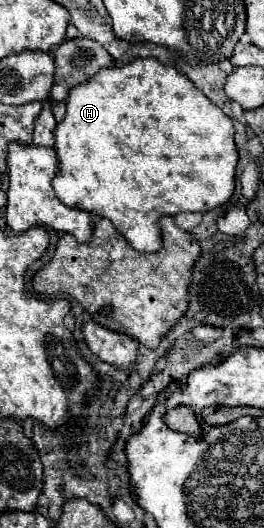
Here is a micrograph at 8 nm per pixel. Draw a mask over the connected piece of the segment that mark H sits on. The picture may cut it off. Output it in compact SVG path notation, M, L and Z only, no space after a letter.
M137 58L119 68L117 66L101 68L101 72L97 72L97 76L93 76L93 80L79 84L79 88L73 88L73 92L69 92L65 104L67 104L65 118L55 128L55 146L53 148L57 152L59 170L51 180L53 190L63 204L109 218L113 222L113 226L131 242L131 246L135 250L157 252L161 248L161 232L159 232L159 224L157 224L159 216L163 216L163 214L175 216L177 212L207 212L207 210L213 210L213 208L225 204L231 198L233 188L235 188L235 166L239 160L239 154L237 154L237 148L233 142L233 122L199 88L195 88L195 84L185 74L181 74L175 66L161 64L155 58Z

